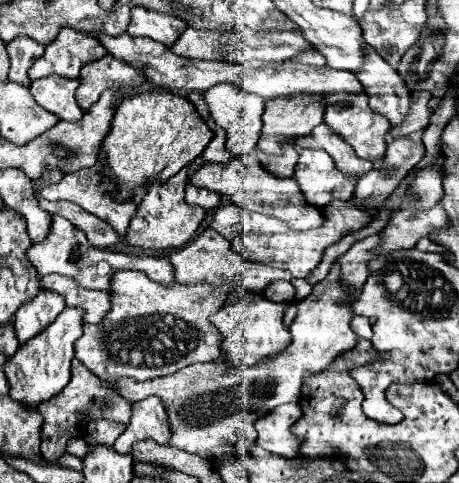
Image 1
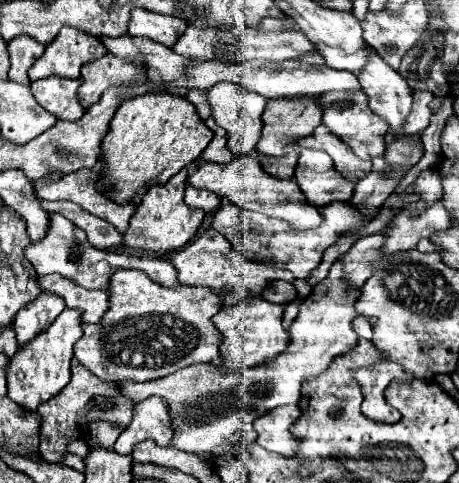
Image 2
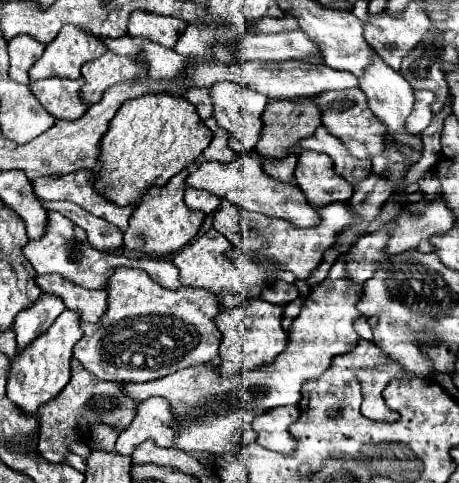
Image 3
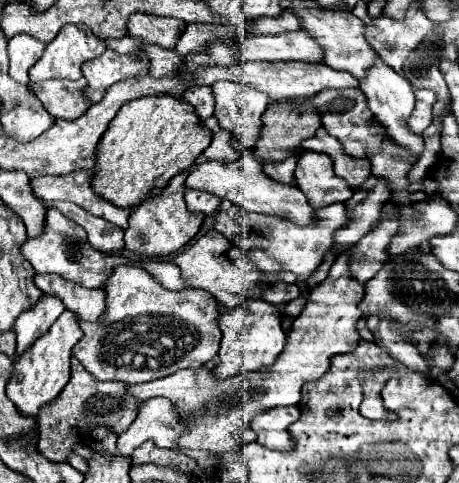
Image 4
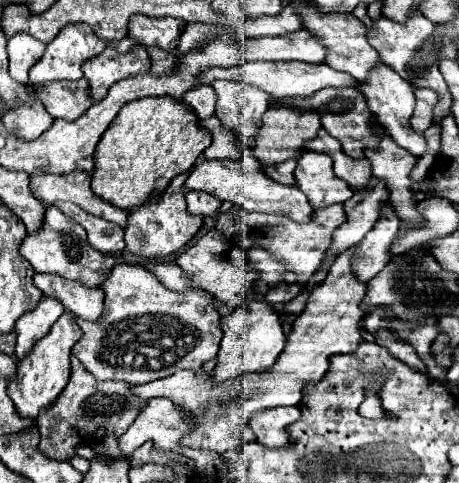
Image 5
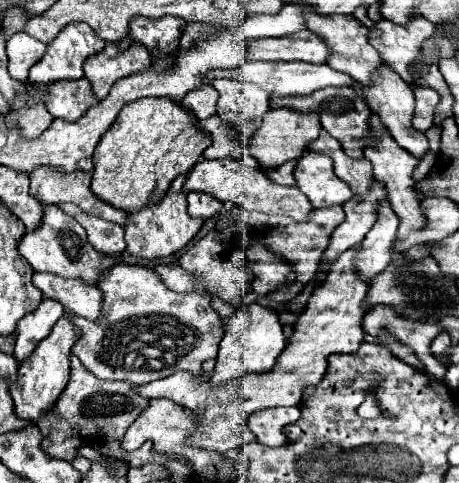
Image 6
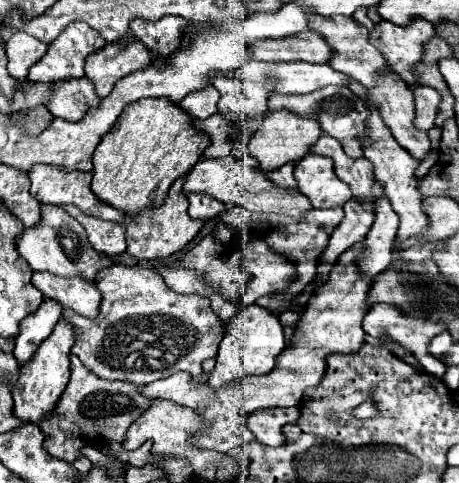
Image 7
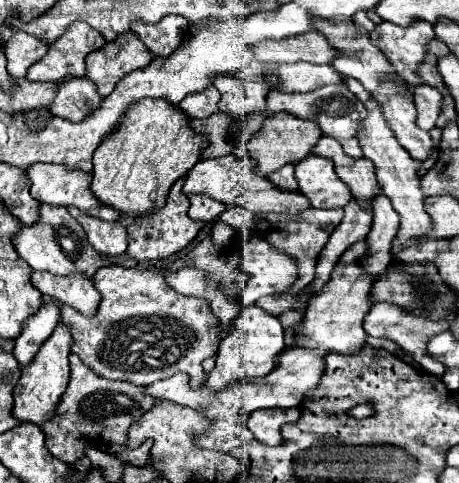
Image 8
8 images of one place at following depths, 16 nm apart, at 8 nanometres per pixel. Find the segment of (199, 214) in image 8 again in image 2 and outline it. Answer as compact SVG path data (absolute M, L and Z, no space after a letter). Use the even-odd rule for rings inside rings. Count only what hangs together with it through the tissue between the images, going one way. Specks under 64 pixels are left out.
M192 186L186 188L186 198L184 200L190 208L200 208L206 214L214 212L220 206L220 198L216 194L208 192L208 190L198 190L198 188L192 188Z

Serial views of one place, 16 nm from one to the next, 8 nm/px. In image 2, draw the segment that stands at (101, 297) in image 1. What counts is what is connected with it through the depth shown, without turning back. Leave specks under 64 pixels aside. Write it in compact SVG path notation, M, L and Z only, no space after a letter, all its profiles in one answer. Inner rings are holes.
M56 274L38 276L38 284L44 292L62 296L68 308L80 310L84 322L96 322L108 310L106 290L86 290L86 288L80 288L76 282Z

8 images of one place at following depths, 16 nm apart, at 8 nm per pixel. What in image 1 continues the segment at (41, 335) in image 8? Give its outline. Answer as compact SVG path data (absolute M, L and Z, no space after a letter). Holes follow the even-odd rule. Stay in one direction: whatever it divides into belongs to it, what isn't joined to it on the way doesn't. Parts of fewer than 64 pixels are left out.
M40 290L40 294L24 304L14 316L14 330L18 334L20 344L26 344L32 336L38 336L56 316L64 310L64 298L56 292Z

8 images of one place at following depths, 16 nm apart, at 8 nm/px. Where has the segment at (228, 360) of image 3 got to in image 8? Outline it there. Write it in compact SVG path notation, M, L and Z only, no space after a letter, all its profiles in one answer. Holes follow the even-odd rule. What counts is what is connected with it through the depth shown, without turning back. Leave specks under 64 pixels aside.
M258 306L242 308L236 320L232 322L230 334L220 342L216 354L216 366L206 378L206 386L212 392L222 392L236 380L244 378L264 378L274 368L274 356L284 348L284 328L276 316L266 314Z

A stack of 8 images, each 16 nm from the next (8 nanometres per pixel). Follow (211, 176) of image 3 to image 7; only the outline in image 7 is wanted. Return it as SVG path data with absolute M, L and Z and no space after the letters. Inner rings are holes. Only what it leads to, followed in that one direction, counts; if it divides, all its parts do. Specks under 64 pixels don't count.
M250 156L244 158L212 158L212 160L200 160L190 172L188 180L184 182L184 192L186 194L208 194L214 200L222 204L232 204L232 206L244 206L250 212L276 212L276 214L288 214L296 220L302 218L306 210L310 210L308 198L300 190L286 190L276 184L272 184L264 174L256 172L256 160Z

